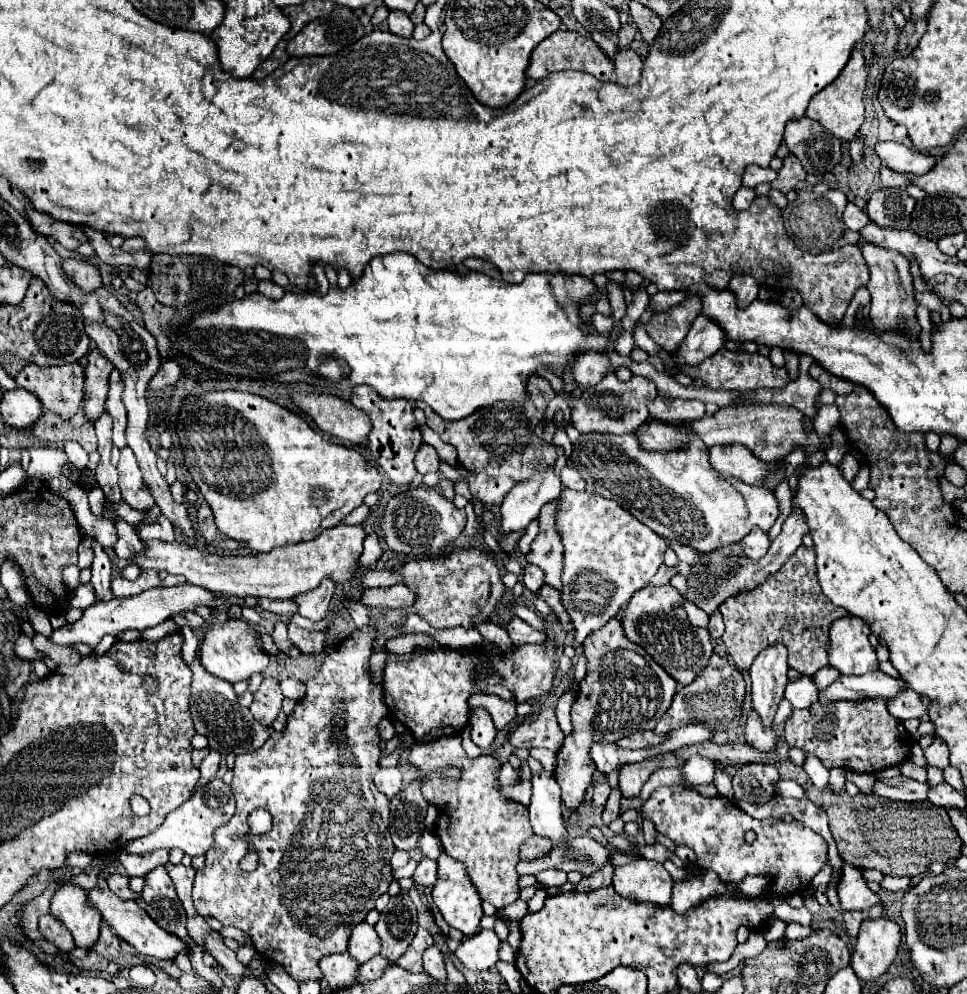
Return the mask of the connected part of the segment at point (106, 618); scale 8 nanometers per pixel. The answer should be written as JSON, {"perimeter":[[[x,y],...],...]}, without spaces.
{"perimeter":[[[177,585],[177,587],[161,587],[161,589],[147,589],[141,595],[133,595],[133,597],[125,597],[125,599],[113,599],[107,603],[97,603],[85,609],[83,617],[71,625],[65,625],[61,629],[55,629],[49,635],[49,641],[53,641],[55,645],[65,645],[71,647],[75,643],[85,643],[91,649],[95,649],[95,645],[101,641],[101,637],[105,635],[117,635],[123,633],[127,629],[149,629],[155,627],[163,621],[167,621],[171,615],[175,613],[183,613],[183,611],[193,611],[197,605],[207,605],[213,607],[215,605],[215,595],[209,593],[203,587],[197,585]]]}

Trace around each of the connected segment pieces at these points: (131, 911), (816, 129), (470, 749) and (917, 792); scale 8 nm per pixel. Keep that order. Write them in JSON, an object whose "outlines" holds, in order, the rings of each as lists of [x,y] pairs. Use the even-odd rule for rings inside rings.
{"outlines":[[[[99,877],[97,887],[89,891],[89,903],[99,909],[103,919],[115,929],[115,935],[127,941],[129,945],[133,945],[137,953],[155,957],[155,959],[167,959],[167,961],[173,961],[177,955],[189,955],[189,945],[185,945],[185,941],[181,941],[179,937],[173,937],[173,933],[165,933],[165,929],[161,929],[135,901],[123,901],[117,895],[113,895],[103,877]]],[[[809,117],[787,123],[785,145],[811,175],[831,173],[843,155],[841,141]]],[[[465,727],[465,731],[461,735],[463,735],[463,747],[465,747],[467,755],[471,758],[480,756],[482,750],[469,739],[469,727]]],[[[897,777],[897,779],[877,779],[873,783],[873,795],[885,797],[885,799],[893,799],[893,801],[923,801],[927,799],[927,783],[919,783],[915,779],[907,779],[907,777]]]]}

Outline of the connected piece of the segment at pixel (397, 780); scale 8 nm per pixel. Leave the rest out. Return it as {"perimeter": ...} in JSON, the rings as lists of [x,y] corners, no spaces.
{"perimeter":[[[379,769],[375,775],[375,785],[381,793],[389,795],[393,799],[401,791],[401,771],[395,769]]]}

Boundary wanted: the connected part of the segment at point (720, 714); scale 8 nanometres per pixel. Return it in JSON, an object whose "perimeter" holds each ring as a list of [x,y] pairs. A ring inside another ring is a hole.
{"perimeter":[[[713,653],[707,669],[691,685],[675,693],[673,705],[663,713],[661,721],[653,731],[667,735],[671,729],[677,729],[685,723],[703,723],[715,731],[733,731],[741,719],[743,697],[745,697],[743,675],[727,659]]]}

